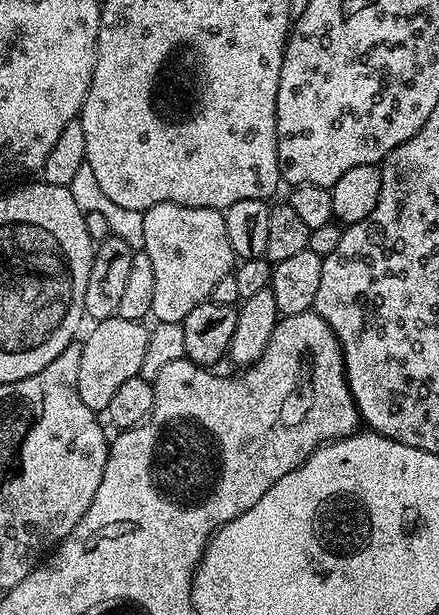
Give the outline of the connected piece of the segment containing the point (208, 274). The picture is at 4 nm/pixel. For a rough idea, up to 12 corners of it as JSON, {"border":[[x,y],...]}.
{"border":[[159,203],[143,251],[156,323],[183,323],[238,260],[223,210]]}

